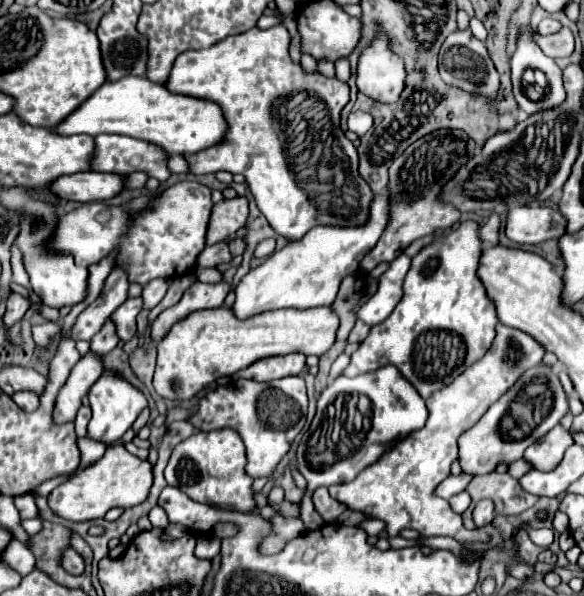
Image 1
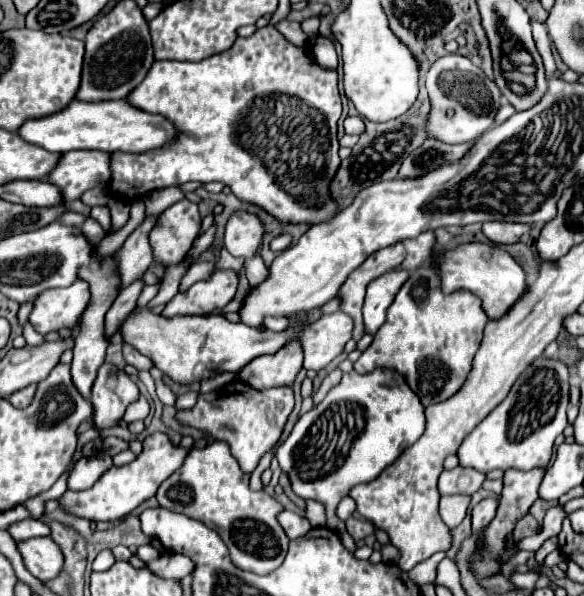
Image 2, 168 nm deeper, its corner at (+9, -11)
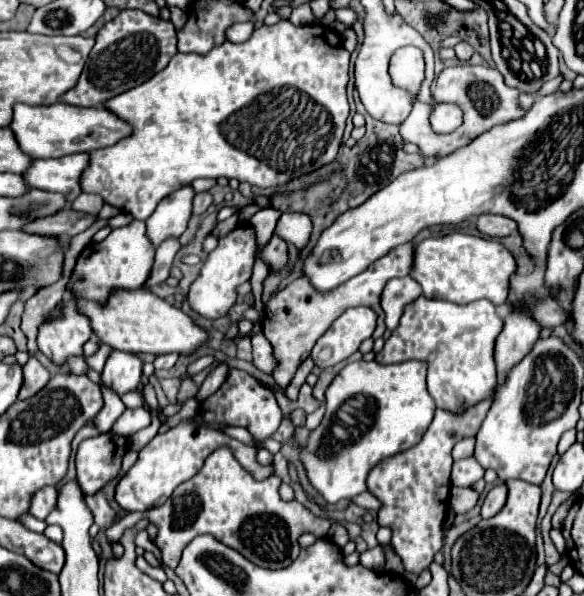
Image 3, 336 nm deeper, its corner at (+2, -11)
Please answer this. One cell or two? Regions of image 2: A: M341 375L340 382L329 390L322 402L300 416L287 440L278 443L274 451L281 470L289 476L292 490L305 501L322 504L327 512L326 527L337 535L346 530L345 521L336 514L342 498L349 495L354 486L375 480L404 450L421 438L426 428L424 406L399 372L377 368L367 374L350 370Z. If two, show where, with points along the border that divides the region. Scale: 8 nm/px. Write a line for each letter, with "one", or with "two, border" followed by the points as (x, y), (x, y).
A: one

